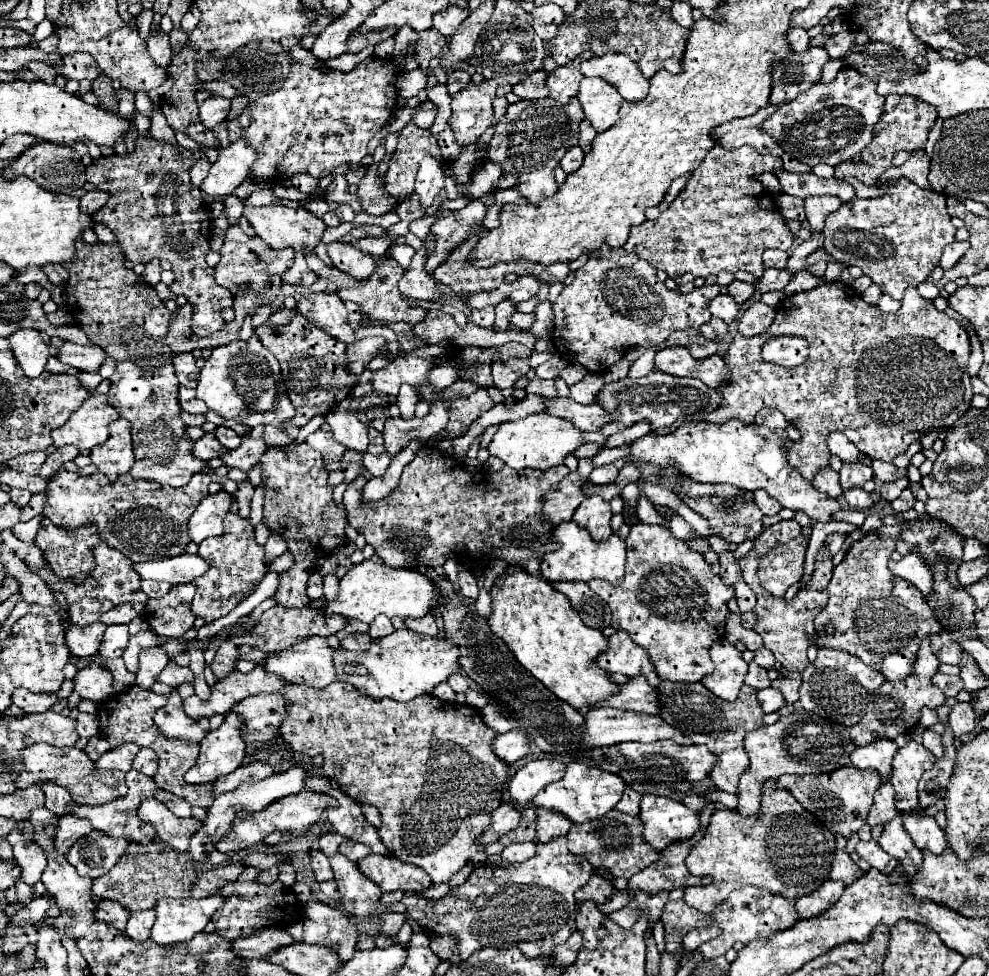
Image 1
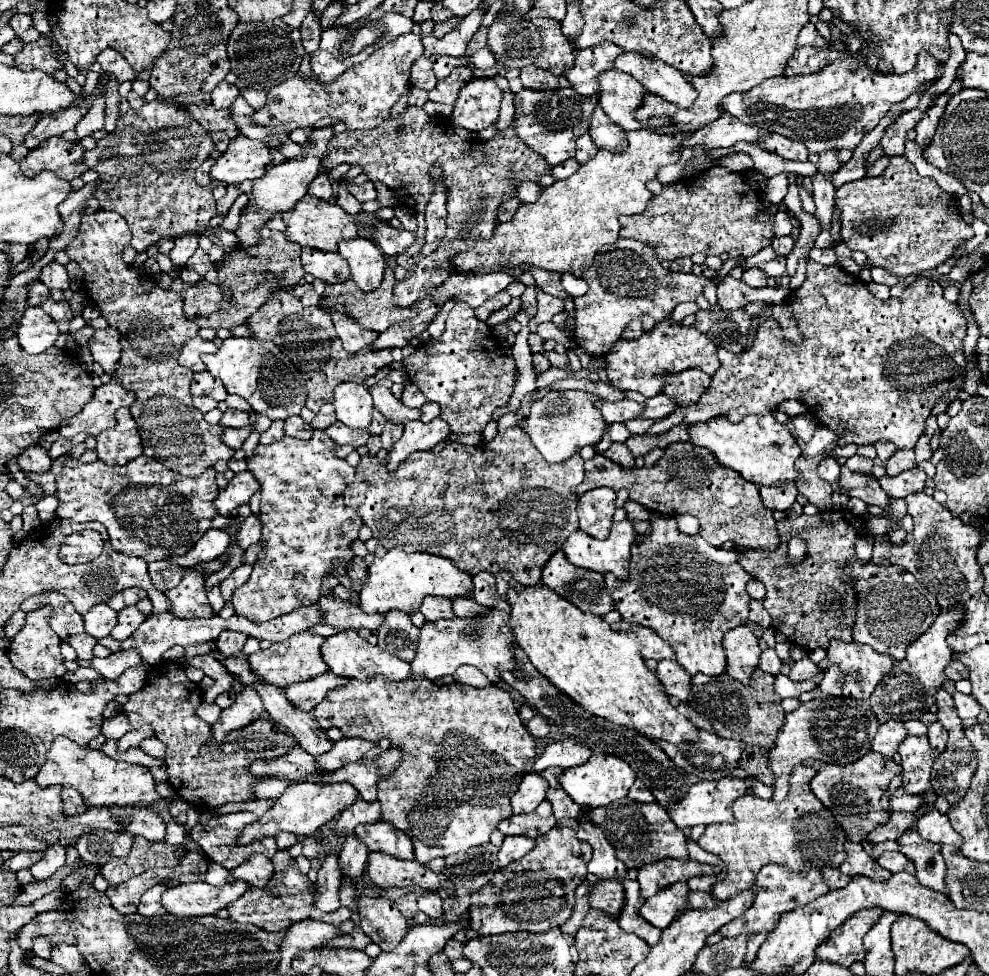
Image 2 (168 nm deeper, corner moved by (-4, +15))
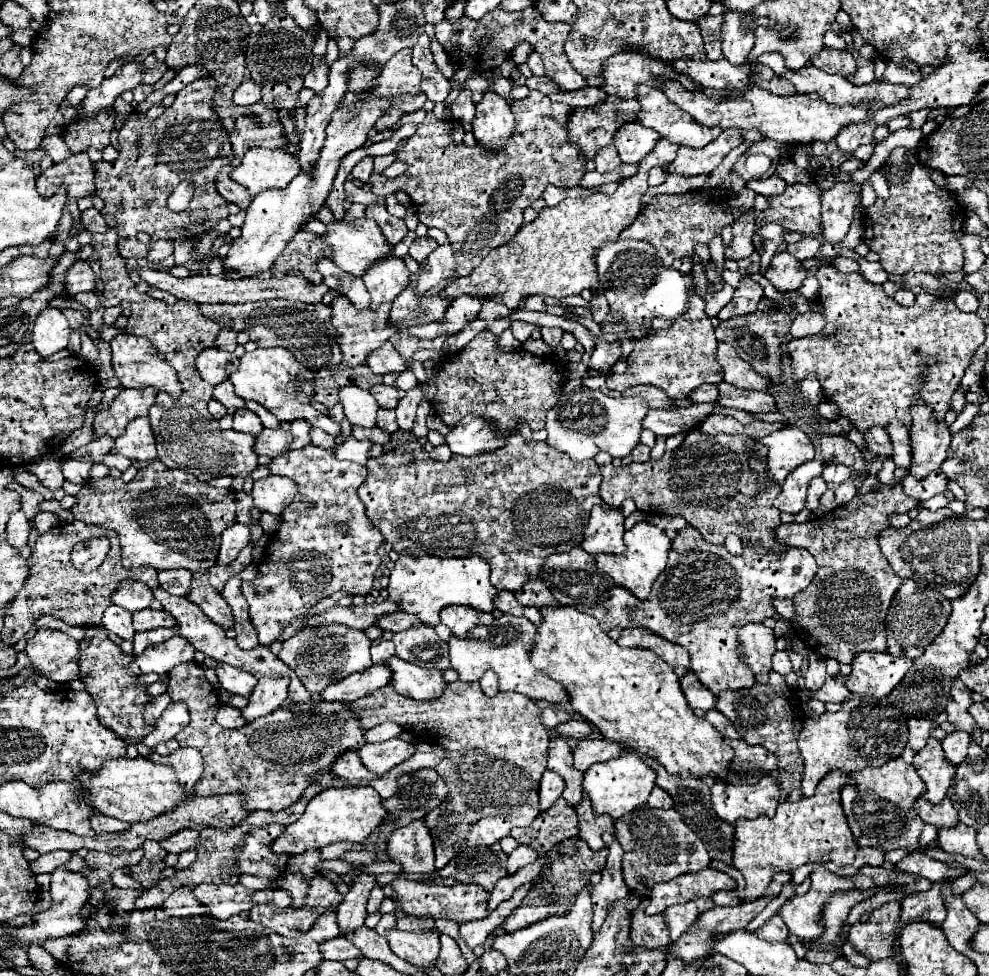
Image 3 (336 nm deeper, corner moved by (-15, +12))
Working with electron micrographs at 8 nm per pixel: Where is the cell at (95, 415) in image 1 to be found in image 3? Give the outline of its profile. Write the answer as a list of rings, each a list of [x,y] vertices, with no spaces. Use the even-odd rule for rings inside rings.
[[[146,387],[146,389],[122,389],[120,397],[112,401],[112,405],[94,417],[94,433],[98,437],[110,435],[120,437],[126,429],[126,425],[132,419],[146,417],[148,409],[156,403],[158,389]]]

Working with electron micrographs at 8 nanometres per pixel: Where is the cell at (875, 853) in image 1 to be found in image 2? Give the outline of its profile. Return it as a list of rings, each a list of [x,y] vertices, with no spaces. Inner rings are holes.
[[[883,852],[877,862],[887,868],[889,872],[909,872],[913,874],[913,862],[905,858],[901,852]]]

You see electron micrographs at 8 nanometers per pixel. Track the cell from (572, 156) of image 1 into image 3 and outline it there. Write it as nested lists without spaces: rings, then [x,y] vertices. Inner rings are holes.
[[[612,145],[612,147],[602,147],[602,149],[596,153],[594,161],[596,161],[596,171],[598,171],[598,173],[614,171],[614,169],[622,163],[614,145]]]

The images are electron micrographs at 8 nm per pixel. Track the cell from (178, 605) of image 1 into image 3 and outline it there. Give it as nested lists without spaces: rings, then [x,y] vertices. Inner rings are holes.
[[[210,585],[190,589],[188,599],[192,603],[196,603],[222,629],[232,629],[234,627],[234,619],[232,619],[232,611],[230,611],[228,603],[224,603],[222,595],[216,589],[212,589]]]

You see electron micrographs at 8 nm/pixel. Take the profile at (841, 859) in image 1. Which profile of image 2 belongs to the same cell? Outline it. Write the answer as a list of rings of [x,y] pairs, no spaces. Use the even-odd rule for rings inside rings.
[[[847,840],[845,842],[845,852],[847,852],[847,858],[845,862],[839,866],[839,870],[847,876],[857,876],[857,874],[863,874],[863,876],[869,876],[873,880],[887,880],[887,876],[891,874],[889,870],[881,868],[877,864],[875,858],[871,858],[863,848],[861,844],[857,842],[851,842]]]

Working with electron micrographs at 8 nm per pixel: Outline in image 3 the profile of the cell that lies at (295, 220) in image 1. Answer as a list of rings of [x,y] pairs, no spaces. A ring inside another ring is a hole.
[[[346,219],[342,221],[334,221],[328,225],[328,233],[324,235],[324,241],[330,243],[334,255],[330,257],[338,267],[342,267],[344,271],[348,271],[350,275],[362,277],[374,263],[386,259],[392,255],[392,247],[388,245],[382,229],[376,225],[376,221],[372,219],[358,219],[356,223],[348,223]]]

